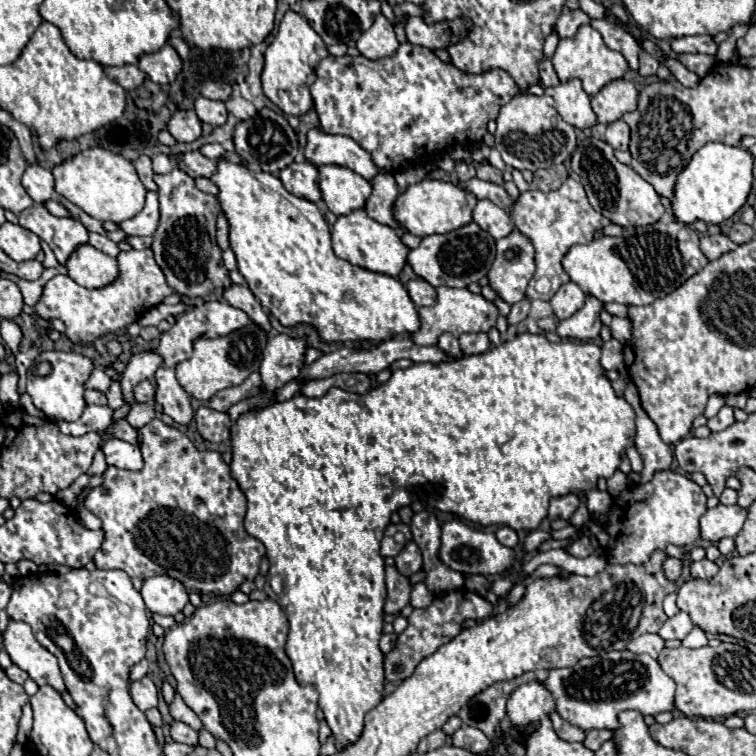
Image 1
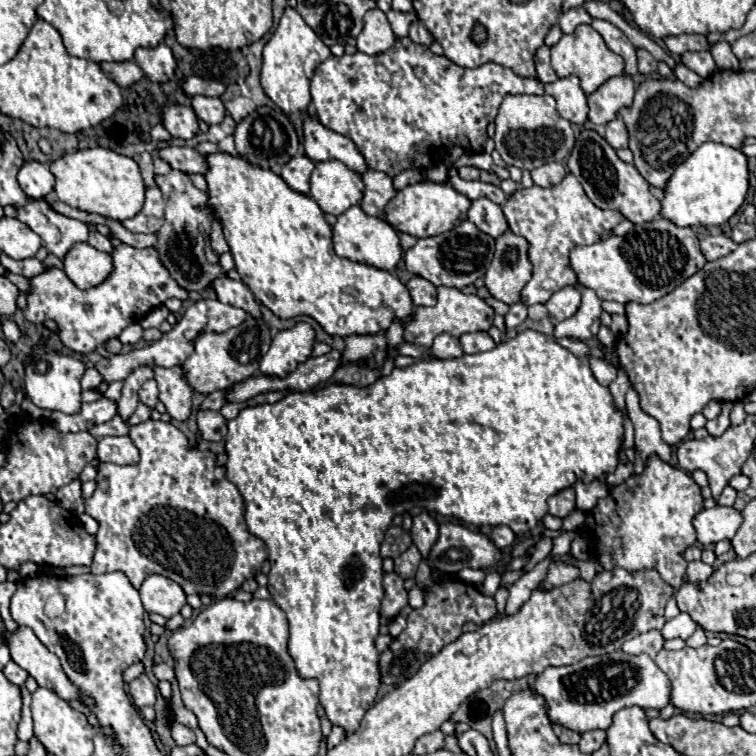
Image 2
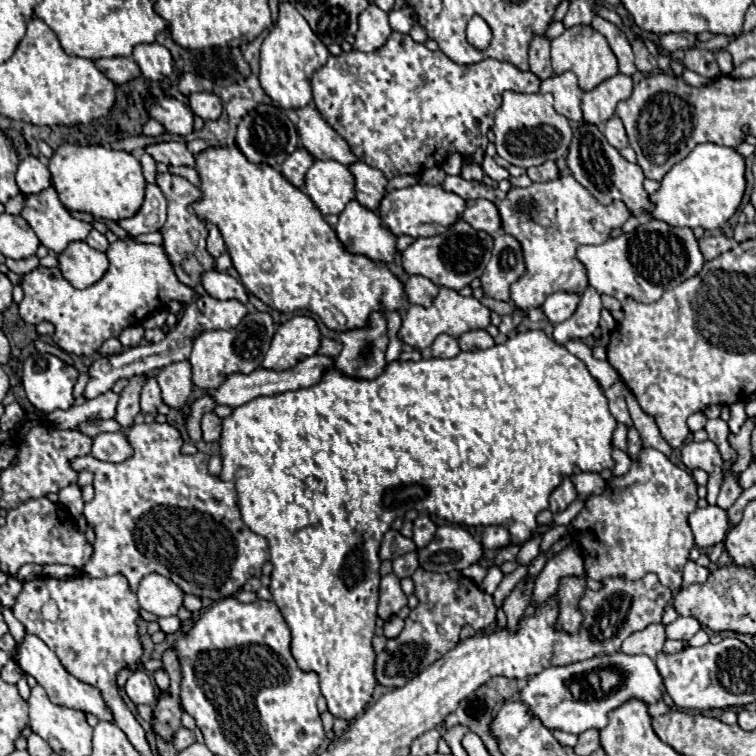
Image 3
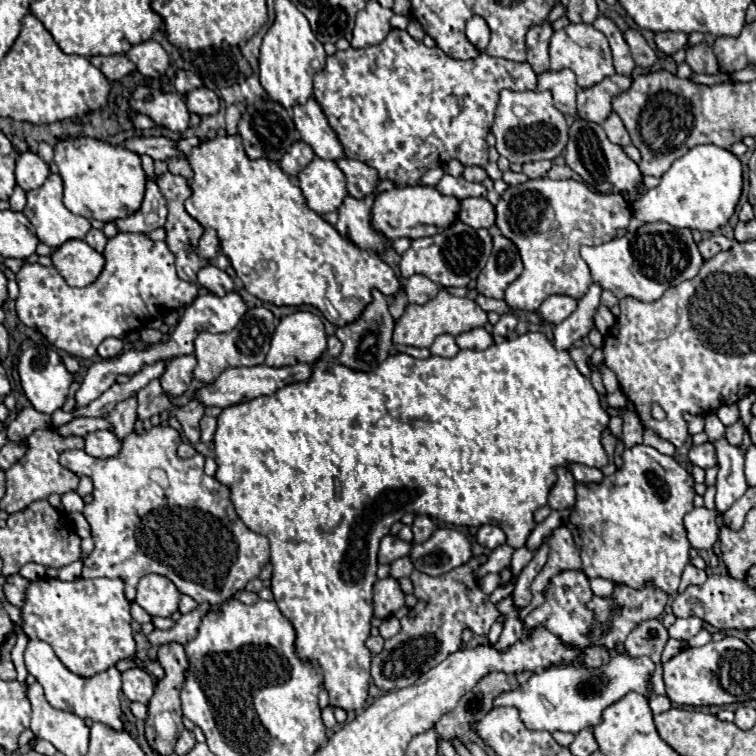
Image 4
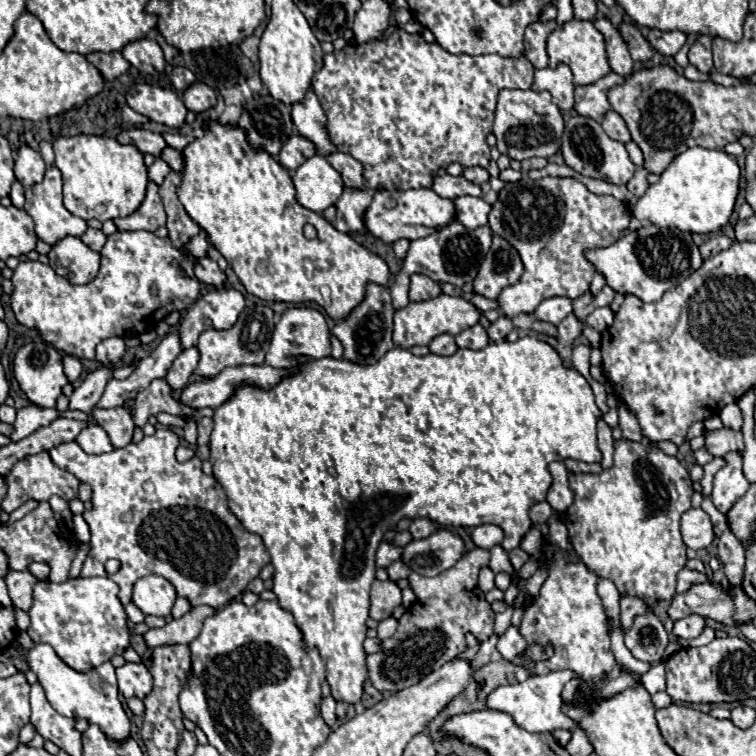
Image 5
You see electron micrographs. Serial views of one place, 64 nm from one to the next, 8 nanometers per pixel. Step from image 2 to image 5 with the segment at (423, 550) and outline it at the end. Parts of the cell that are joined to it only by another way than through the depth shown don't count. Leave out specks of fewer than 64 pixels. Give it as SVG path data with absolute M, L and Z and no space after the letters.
M414 518L412 524L410 524L410 534L412 534L414 540L428 538L434 530L436 530L436 526L434 526L434 522L428 520L428 518Z

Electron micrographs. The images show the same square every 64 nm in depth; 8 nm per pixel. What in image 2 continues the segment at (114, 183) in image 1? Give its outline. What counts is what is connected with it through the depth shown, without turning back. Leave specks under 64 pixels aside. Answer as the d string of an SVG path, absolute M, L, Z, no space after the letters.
M98 146L64 154L62 158L50 164L50 172L56 178L54 192L58 200L70 204L72 208L122 222L126 218L136 216L144 204L146 186L142 182L138 164L132 158L116 154L112 150Z

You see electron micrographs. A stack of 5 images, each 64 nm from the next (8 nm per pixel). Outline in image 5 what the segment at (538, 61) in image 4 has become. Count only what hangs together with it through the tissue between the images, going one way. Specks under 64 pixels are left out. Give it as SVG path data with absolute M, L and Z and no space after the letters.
M534 22L526 28L526 58L532 62L534 68L546 68L548 66L548 54L546 54L546 40L548 34L556 30L556 22Z

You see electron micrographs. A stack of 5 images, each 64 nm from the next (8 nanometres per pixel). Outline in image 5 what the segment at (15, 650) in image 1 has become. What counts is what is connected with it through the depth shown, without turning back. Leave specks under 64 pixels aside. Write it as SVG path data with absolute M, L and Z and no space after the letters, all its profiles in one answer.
M34 644L26 652L28 668L38 676L38 682L42 684L48 702L52 708L64 716L70 718L84 718L90 724L98 724L102 732L112 740L124 740L130 736L130 720L118 700L118 680L116 670L110 662L102 664L100 668L94 668L90 672L76 672L70 666L66 666L54 652L50 644Z

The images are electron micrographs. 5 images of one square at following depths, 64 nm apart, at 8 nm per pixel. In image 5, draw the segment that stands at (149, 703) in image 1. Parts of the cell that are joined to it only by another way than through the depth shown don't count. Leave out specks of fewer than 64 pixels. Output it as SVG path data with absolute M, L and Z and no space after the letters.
M126 662L122 668L116 670L116 676L118 676L118 688L122 690L124 698L144 700L152 690L152 674L144 664Z

